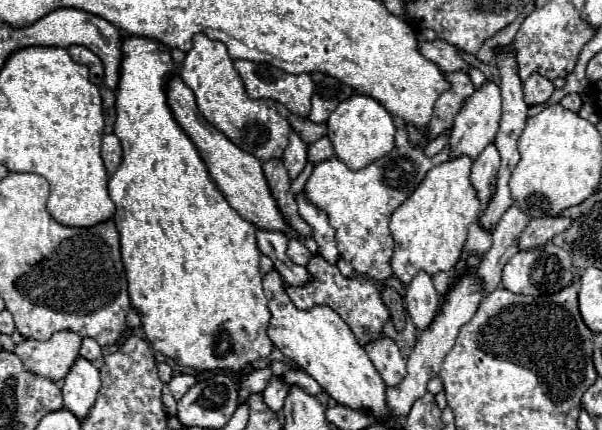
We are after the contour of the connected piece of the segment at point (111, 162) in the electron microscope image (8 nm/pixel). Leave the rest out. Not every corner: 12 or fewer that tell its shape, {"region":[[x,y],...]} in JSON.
{"region":[[103,135],[101,157],[111,177],[121,163],[121,143]]}

